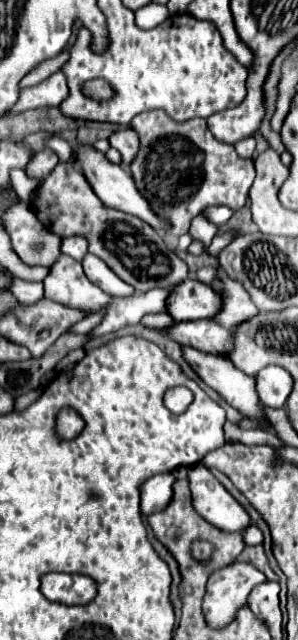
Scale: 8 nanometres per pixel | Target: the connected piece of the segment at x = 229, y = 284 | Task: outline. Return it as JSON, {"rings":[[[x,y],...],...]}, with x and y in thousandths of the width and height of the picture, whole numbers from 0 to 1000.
{"rings":[[[728,416],[728,434],[708,441],[708,447],[715,453],[742,453],[742,459],[755,459],[755,478],[742,478],[721,497],[721,503],[742,503],[742,509],[755,513],[795,509],[869,488],[842,472],[829,453],[815,453],[802,441],[768,438],[742,416]]]}

